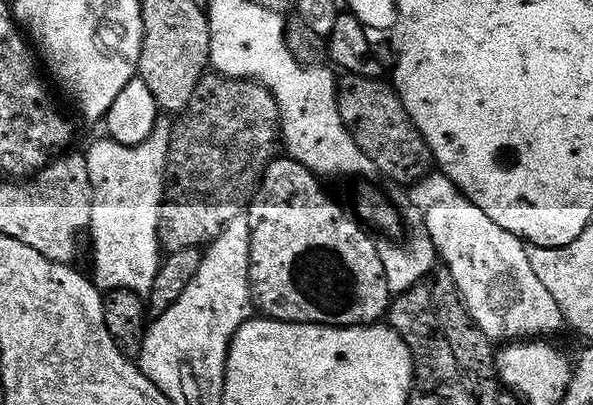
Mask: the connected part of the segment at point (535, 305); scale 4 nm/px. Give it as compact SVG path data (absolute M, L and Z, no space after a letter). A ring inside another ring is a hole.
M439 171L429 173L428 176L420 180L417 185L411 186L410 193L412 193L411 204L424 216L426 231L434 243L437 258L442 262L443 268L448 269L450 275L454 275L454 283L458 283L458 291L462 295L464 306L470 311L470 315L474 319L476 326L478 326L491 341L494 343L515 343L519 340L554 337L554 334L560 329L563 330L565 328L564 316L562 315L561 308L558 307L558 303L551 297L550 291L543 286L543 282L540 282L538 275L534 272L534 267L530 265L528 247L525 242L521 241L519 237L510 235L510 231L498 227L498 223L494 223L494 219L490 219L490 215L486 215L486 211L482 211L482 207L478 207L466 194L461 193L460 190L457 189L456 184L444 173Z

